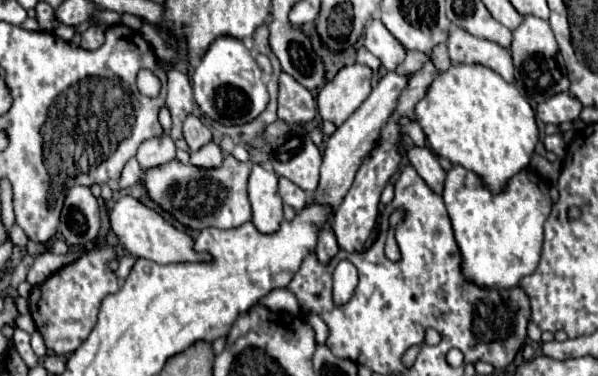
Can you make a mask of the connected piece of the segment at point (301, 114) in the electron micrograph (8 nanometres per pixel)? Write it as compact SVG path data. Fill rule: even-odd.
M286 72L280 74L278 118L288 124L306 124L316 116L316 102L312 94Z

